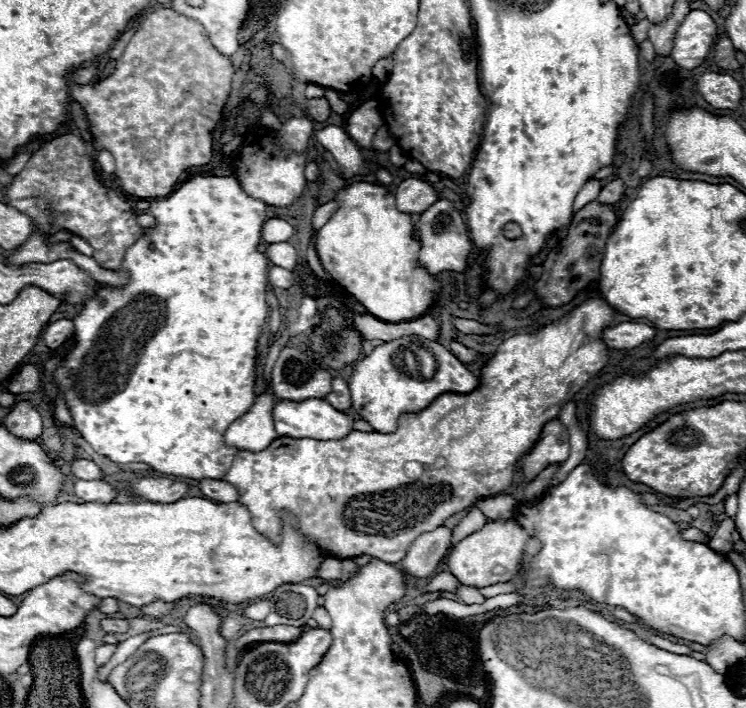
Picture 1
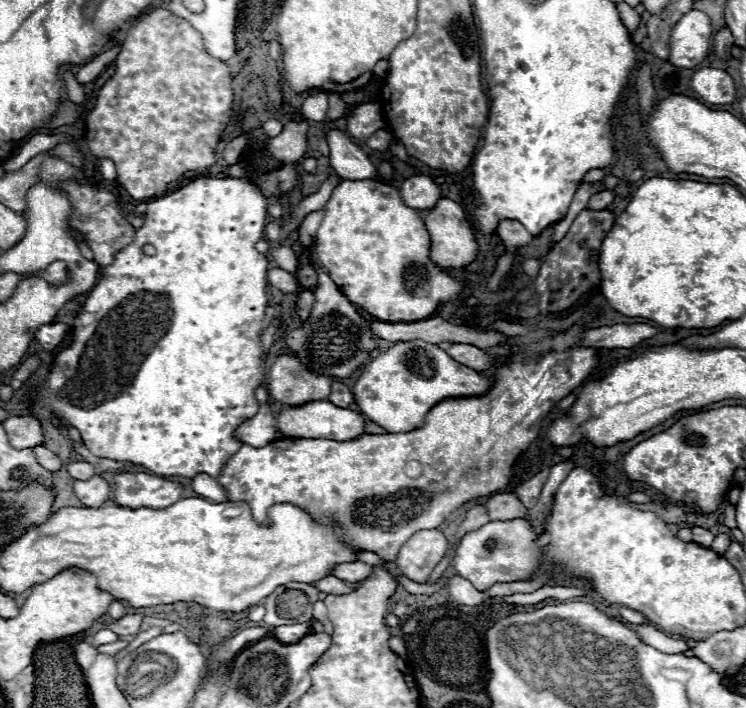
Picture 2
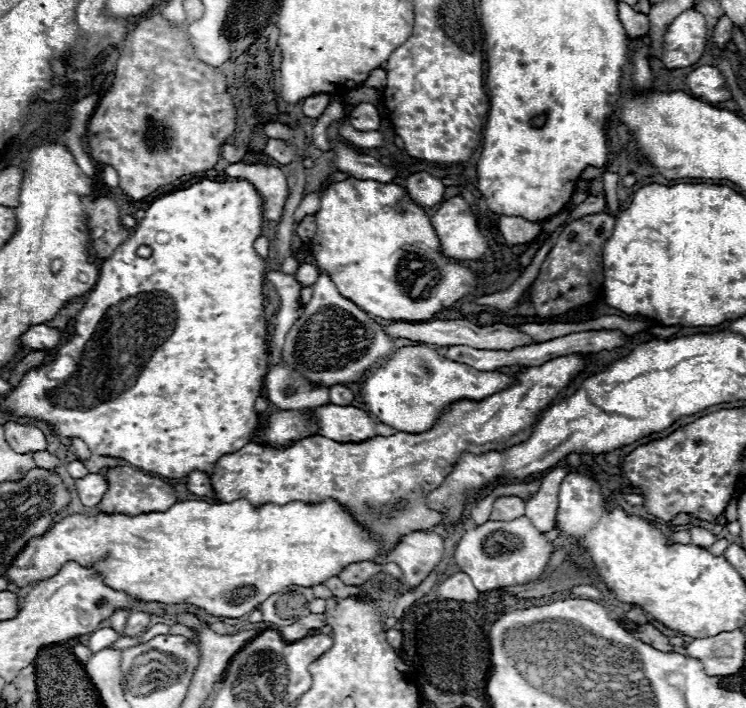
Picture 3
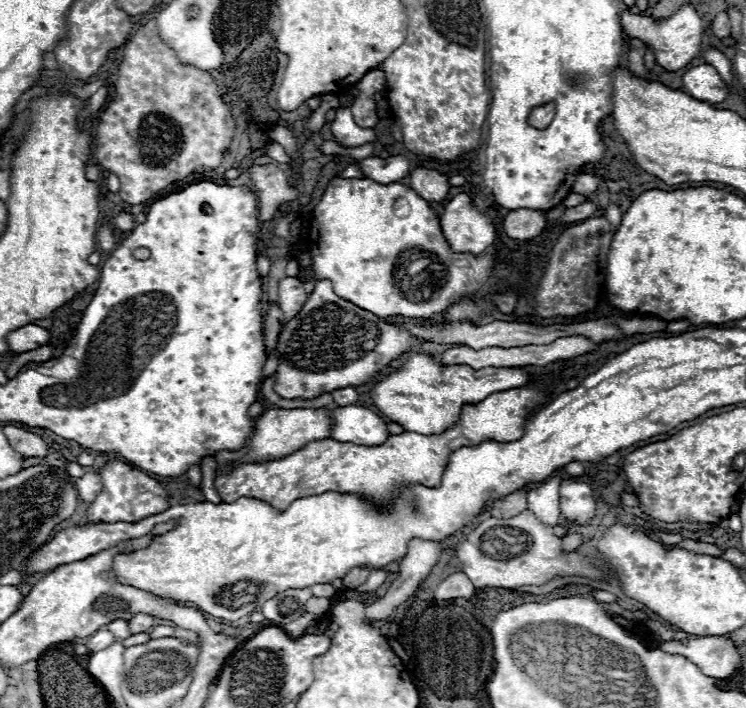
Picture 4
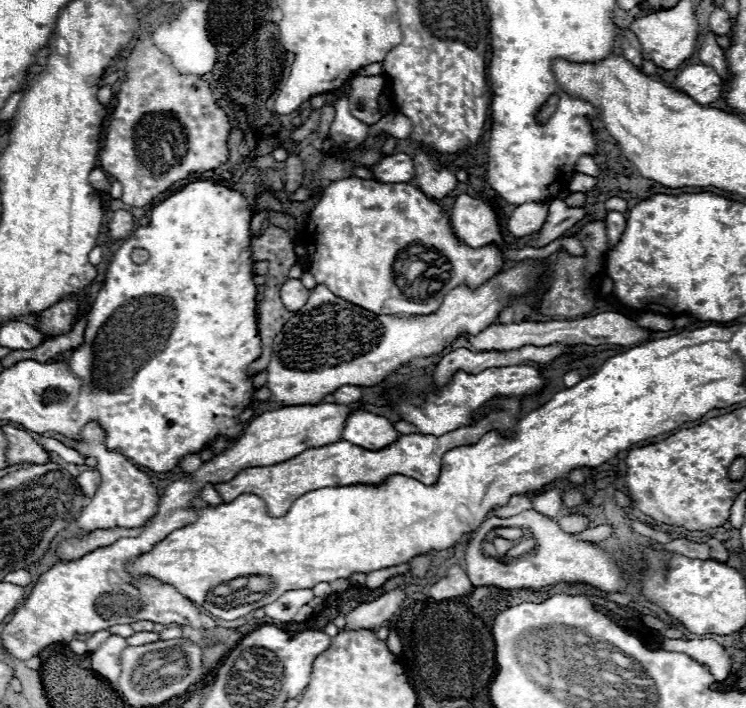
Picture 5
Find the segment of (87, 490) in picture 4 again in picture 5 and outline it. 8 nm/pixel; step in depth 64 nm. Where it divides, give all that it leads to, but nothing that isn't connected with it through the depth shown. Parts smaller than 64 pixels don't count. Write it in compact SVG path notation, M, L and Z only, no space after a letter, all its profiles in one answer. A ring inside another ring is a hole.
M86 470L80 476L76 476L76 482L78 482L82 494L86 498L92 498L100 486L100 474L98 474L98 470Z

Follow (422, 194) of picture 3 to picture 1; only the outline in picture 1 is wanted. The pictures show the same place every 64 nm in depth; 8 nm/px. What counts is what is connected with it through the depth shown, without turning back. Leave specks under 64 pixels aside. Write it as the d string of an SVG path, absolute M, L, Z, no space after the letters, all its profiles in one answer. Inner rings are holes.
M416 178L400 182L394 198L396 198L396 208L404 214L422 214L438 200L436 190L428 182Z

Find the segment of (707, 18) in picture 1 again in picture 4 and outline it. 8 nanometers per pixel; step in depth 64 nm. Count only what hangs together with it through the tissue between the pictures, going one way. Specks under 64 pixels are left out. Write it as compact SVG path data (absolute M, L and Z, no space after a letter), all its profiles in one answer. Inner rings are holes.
M692 4L680 8L676 14L672 14L670 18L666 20L652 20L650 16L642 16L642 14L632 14L628 10L624 10L620 14L620 22L624 24L624 32L630 36L630 38L638 38L642 40L644 44L652 46L654 50L654 56L656 56L656 62L660 66L664 66L666 70L680 70L684 68L686 64L690 64L702 50L702 36L704 36L704 24L702 24L702 18L700 14L694 10Z

